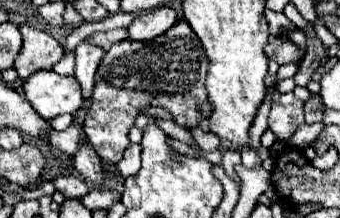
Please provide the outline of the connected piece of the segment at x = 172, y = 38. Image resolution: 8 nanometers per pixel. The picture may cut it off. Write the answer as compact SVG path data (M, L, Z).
M183 19L179 25L173 25L163 33L163 37L155 37L151 41L123 39L111 45L97 67L95 89L91 95L93 105L83 123L85 135L97 155L105 161L119 163L129 145L127 133L133 127L137 113L147 105L167 107L181 127L195 127L199 111L205 117L211 113L211 103L207 101L205 91L207 67L209 61L201 41Z

